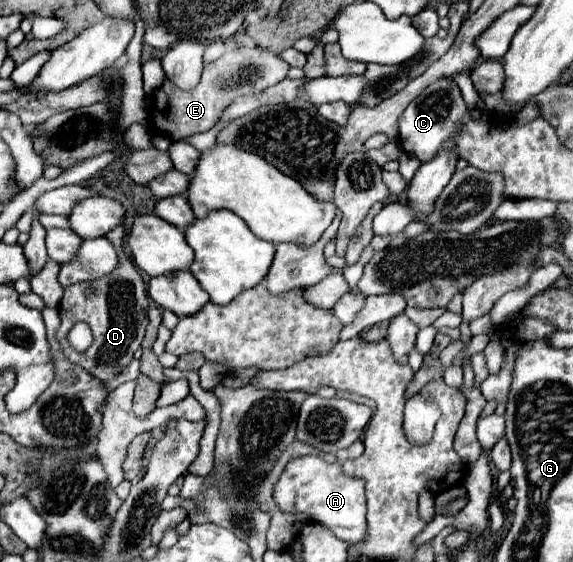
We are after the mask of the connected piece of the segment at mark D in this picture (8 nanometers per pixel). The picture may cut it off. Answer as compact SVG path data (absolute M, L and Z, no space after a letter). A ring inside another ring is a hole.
M116 226L112 228L104 238L110 240L110 244L114 246L116 254L118 254L118 264L116 268L98 278L98 280L90 280L90 282L78 282L72 284L64 290L64 296L58 304L58 312L62 318L62 324L58 328L58 342L62 344L62 350L66 354L66 358L78 366L82 366L88 374L92 374L94 378L108 382L114 380L134 358L134 352L140 348L142 338L144 338L144 330L148 324L148 294L146 294L146 284L142 274L138 272L138 268L132 264L132 260L128 258L126 250L124 250L124 226ZM76 322L86 322L92 330L94 342L86 352L78 352L74 348L70 348L68 342L68 332L70 326L74 326Z

